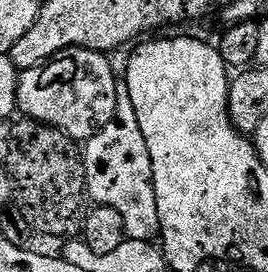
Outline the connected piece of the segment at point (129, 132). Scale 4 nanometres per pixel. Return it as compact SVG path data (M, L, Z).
M123 75L117 76L116 86L118 107L114 111L114 119L110 119L110 123L106 123L106 127L102 127L102 131L90 138L82 149L88 184L87 194L97 206L114 208L122 215L125 231L131 240L155 242L160 236L160 220L158 199L154 195L154 171L150 163L150 150L146 148L146 139L142 139L142 127L138 127L138 115L134 115L134 103L130 100L130 87Z

